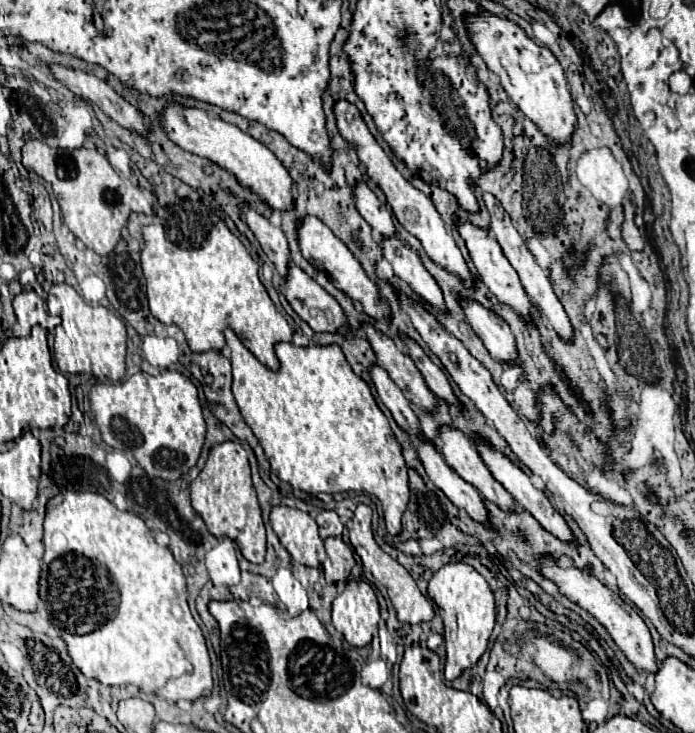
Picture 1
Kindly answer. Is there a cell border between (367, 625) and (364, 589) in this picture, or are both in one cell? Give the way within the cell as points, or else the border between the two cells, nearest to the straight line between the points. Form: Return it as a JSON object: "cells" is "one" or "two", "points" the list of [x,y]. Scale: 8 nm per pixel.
{"cells":"one","points":[[359,601]]}

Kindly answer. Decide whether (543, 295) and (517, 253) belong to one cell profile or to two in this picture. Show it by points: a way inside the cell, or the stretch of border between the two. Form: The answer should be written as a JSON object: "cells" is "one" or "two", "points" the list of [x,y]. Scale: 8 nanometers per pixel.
{"cells":"one","points":[[536,273],[517,265]]}

